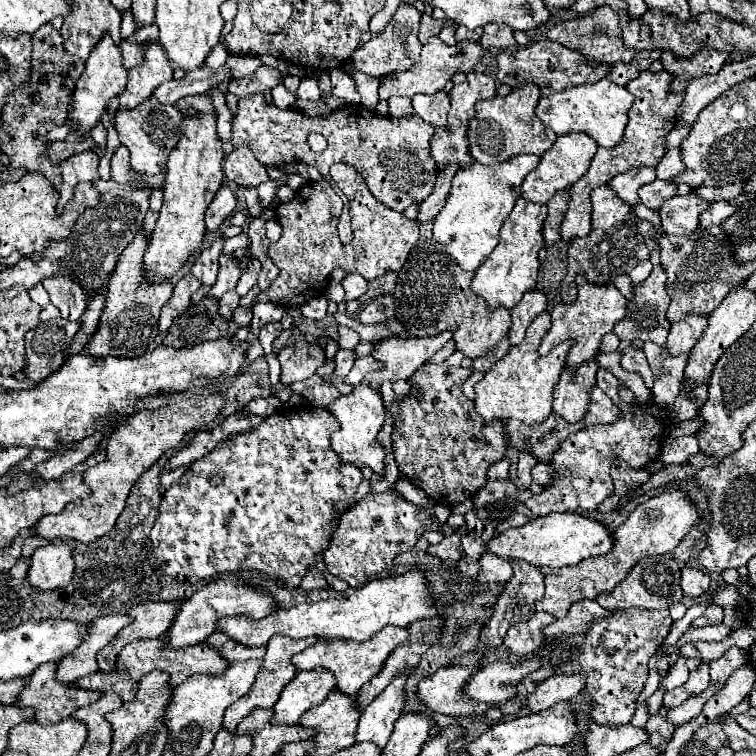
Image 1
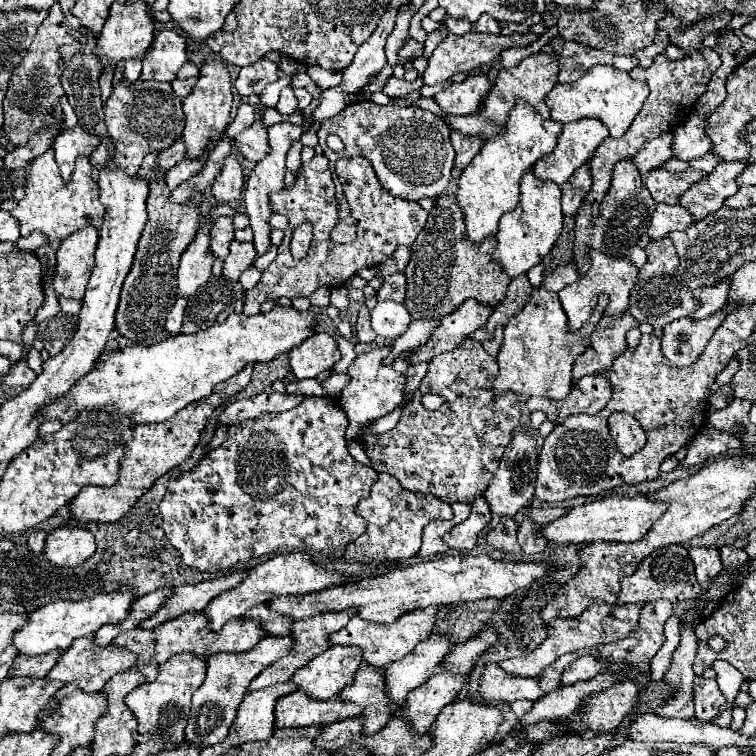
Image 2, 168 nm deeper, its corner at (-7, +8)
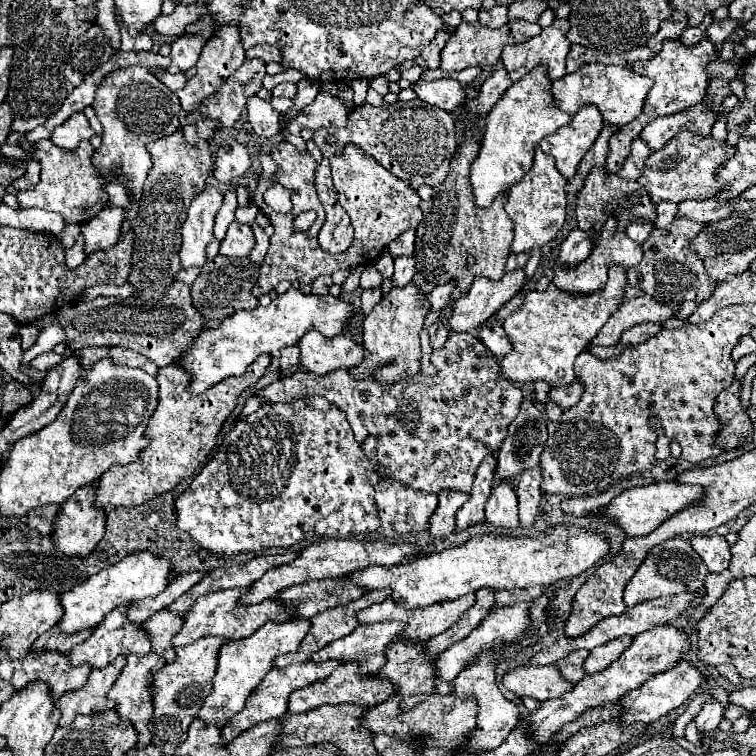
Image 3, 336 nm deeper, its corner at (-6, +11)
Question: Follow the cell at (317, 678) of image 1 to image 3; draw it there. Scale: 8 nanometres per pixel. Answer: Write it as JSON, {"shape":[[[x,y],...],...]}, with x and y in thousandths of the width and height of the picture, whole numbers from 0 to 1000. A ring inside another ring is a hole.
{"shape":[[[511,821],[495,827],[474,827],[463,840],[447,845],[413,866],[413,874],[452,872],[474,874],[479,893],[492,893],[511,877],[511,853],[516,853],[526,837],[537,829],[534,821]]]}

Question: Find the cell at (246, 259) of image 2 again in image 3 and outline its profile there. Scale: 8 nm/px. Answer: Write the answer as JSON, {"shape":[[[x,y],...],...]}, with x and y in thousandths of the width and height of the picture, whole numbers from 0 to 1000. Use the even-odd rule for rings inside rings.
{"shape":[[[310,292],[302,300],[296,319],[291,321],[291,337],[304,340],[304,343],[315,343],[315,340],[331,337],[333,327],[336,327],[336,313],[333,313],[331,298]]]}

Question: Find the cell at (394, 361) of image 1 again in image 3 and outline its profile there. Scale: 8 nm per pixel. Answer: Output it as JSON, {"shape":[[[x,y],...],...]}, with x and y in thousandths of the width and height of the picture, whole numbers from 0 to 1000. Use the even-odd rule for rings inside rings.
{"shape":[[[693,353],[669,358],[659,372],[648,372],[646,366],[630,366],[619,390],[598,401],[601,411],[598,419],[590,425],[590,433],[606,440],[630,438],[693,380],[693,369]]]}

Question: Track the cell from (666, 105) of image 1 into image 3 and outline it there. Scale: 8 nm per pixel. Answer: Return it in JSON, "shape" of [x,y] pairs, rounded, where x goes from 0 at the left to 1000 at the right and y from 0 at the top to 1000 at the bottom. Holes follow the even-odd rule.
{"shape":[[[929,49],[918,60],[905,60],[899,52],[892,52],[892,54],[878,54],[876,67],[870,73],[865,73],[862,78],[841,81],[836,86],[836,91],[841,97],[854,99],[854,102],[862,102],[865,104],[865,112],[857,120],[857,128],[852,134],[849,149],[833,165],[825,165],[815,179],[810,179],[810,184],[807,184],[807,202],[804,202],[804,210],[802,210],[802,224],[804,226],[823,224],[825,210],[833,202],[836,184],[841,184],[849,176],[849,171],[854,168],[854,163],[865,160],[868,155],[892,152],[892,149],[897,149],[897,147],[902,147],[902,144],[907,144],[907,142],[929,134],[929,128],[934,126],[934,112],[937,112],[934,86],[939,81],[944,81],[947,75],[950,75],[947,62],[944,62],[942,54],[937,54],[937,49]]]}

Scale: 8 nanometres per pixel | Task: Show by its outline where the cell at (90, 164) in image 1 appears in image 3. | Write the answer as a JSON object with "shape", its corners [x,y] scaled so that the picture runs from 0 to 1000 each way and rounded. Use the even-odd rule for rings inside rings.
{"shape":[[[106,147],[106,149],[98,149],[82,165],[77,165],[77,171],[71,171],[71,176],[69,176],[66,184],[77,194],[98,200],[108,184],[119,184],[122,179],[124,179],[124,173],[122,173],[114,152]]]}

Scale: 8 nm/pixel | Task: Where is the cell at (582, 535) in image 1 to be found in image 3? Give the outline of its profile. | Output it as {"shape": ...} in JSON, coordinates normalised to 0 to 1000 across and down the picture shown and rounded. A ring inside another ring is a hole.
{"shape":[[[897,636],[886,639],[865,639],[854,644],[836,644],[828,647],[823,655],[812,657],[812,663],[799,673],[799,684],[815,689],[833,710],[849,710],[862,705],[870,694],[876,694],[881,687],[894,681],[897,676],[907,673],[910,668],[929,660],[929,644],[926,642],[905,642]]]}

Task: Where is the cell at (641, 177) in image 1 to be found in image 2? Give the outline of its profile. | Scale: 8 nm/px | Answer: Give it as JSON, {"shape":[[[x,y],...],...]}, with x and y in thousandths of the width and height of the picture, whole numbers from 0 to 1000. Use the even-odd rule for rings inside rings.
{"shape":[[[882,175],[882,177],[872,180],[872,183],[856,185],[856,190],[851,193],[851,198],[837,206],[840,220],[843,220],[843,225],[848,230],[856,230],[858,225],[872,222],[877,214],[882,214],[890,206],[888,196],[885,196],[888,193],[888,183],[890,183],[890,177]]]}

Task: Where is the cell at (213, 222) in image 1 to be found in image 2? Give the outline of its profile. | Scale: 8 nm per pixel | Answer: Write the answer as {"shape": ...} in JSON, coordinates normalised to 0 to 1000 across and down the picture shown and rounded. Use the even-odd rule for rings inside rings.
{"shape":[[[303,204],[298,212],[295,225],[290,228],[290,233],[284,235],[284,243],[279,249],[284,265],[290,270],[300,270],[306,265],[313,265],[321,259],[321,249],[324,249],[324,235],[321,235],[321,225],[311,209],[311,204]]]}

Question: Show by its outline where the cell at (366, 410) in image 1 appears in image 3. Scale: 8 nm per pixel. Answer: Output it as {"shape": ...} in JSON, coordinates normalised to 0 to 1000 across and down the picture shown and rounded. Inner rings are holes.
{"shape":[[[542,374],[537,380],[519,380],[484,417],[481,422],[481,459],[487,462],[487,470],[481,478],[463,488],[468,499],[479,499],[481,488],[497,488],[497,501],[503,507],[521,507],[534,499],[545,499],[556,491],[556,435],[561,433],[561,414],[569,411],[566,393],[556,385],[550,374]]]}

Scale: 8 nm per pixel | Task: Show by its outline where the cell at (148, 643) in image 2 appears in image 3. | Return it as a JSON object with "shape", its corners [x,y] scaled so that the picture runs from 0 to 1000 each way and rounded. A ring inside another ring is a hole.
{"shape":[[[222,806],[209,808],[204,816],[198,816],[193,824],[188,824],[188,829],[196,835],[198,845],[201,845],[201,861],[214,866],[222,877],[230,874],[230,856],[225,853],[225,845],[235,837],[235,832],[241,832],[241,813],[225,811]]]}

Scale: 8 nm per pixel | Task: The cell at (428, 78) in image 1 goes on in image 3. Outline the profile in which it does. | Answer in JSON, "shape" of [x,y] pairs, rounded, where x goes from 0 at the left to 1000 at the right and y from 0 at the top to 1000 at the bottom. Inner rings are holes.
{"shape":[[[675,28],[659,38],[648,38],[638,30],[608,30],[606,38],[601,38],[601,44],[595,46],[590,62],[585,65],[585,86],[582,91],[587,94],[608,94],[616,89],[651,89],[656,86],[656,81],[661,78],[664,62],[667,60],[683,60],[683,57],[693,57],[701,49],[712,46],[717,41],[717,36],[712,30],[701,30],[701,28]]]}

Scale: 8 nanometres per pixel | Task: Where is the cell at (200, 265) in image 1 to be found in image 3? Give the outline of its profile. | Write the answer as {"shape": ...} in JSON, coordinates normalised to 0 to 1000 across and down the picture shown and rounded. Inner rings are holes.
{"shape":[[[302,250],[296,255],[296,269],[294,269],[294,274],[291,274],[288,284],[286,284],[286,295],[283,295],[283,313],[288,319],[296,316],[302,298],[310,292],[312,274],[315,274],[315,269],[312,269],[312,253],[310,250]]]}

